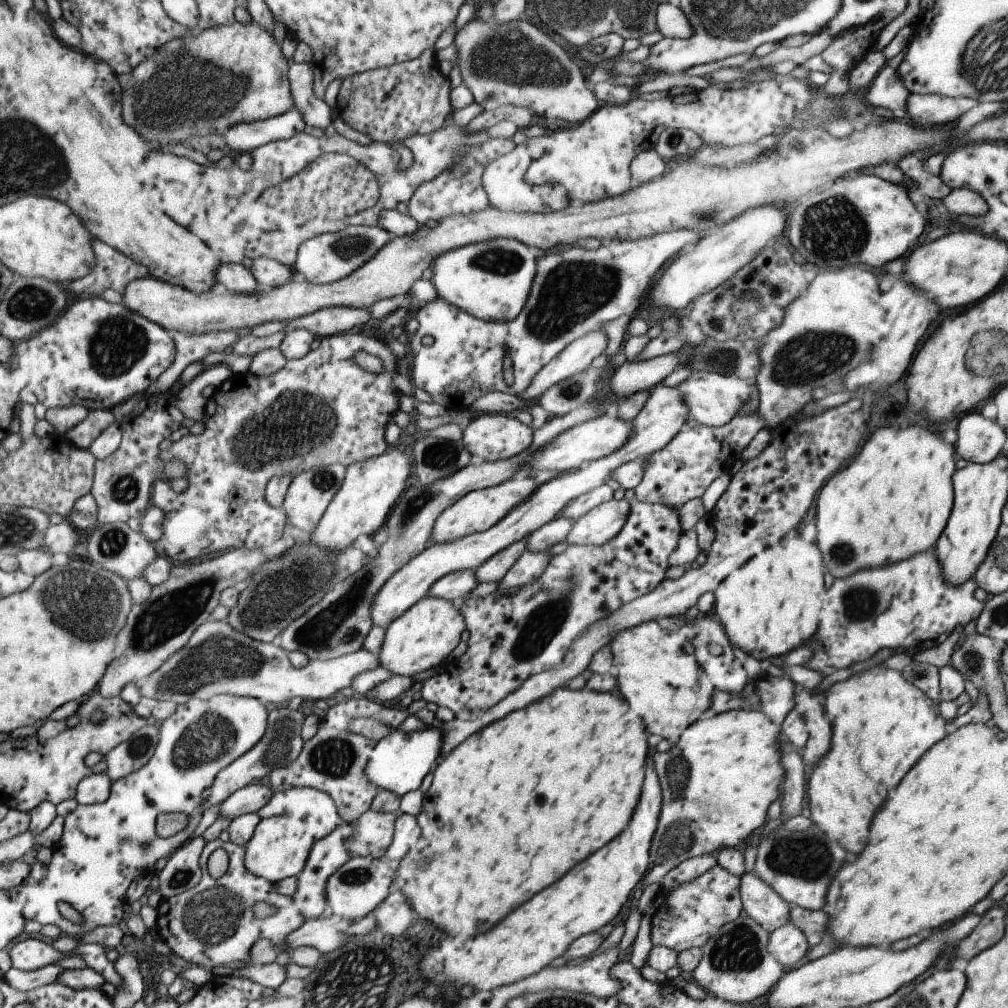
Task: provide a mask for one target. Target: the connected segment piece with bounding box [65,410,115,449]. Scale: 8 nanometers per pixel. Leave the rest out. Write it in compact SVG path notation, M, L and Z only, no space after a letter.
M90 410L82 423L66 432L66 440L78 448L88 449L92 442L114 422L112 410Z

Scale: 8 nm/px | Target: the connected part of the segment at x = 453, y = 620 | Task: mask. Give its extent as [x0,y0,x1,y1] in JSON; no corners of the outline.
[378,596,466,677]

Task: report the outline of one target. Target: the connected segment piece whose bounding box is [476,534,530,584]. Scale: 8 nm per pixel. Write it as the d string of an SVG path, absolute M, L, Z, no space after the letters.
M530 534L522 536L522 540L514 542L514 544L508 545L506 548L502 549L498 554L494 554L492 558L483 562L483 566L480 566L476 569L476 580L478 582L498 582L501 578L504 578L504 575L512 565L524 554L526 550L526 540L528 540Z

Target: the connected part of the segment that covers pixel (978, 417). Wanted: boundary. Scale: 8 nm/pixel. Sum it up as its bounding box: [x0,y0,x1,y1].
[955,412,1007,464]

